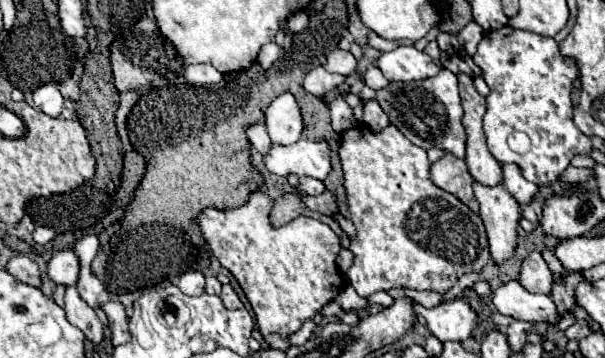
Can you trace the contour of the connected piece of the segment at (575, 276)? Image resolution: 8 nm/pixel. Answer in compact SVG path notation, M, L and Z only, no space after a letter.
M572 272L564 278L564 282L554 282L554 290L552 290L552 300L558 306L560 316L564 316L568 310L574 308L574 288L576 284L582 282L582 276L578 272Z

